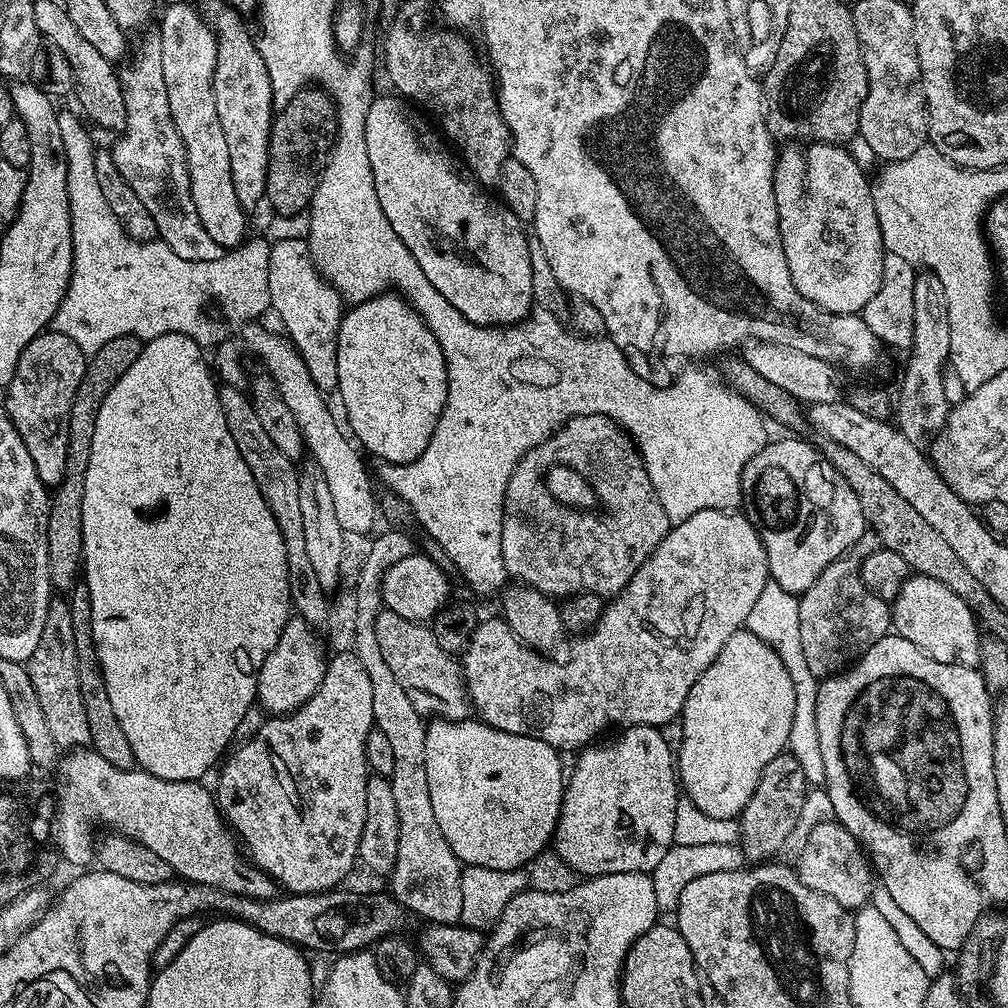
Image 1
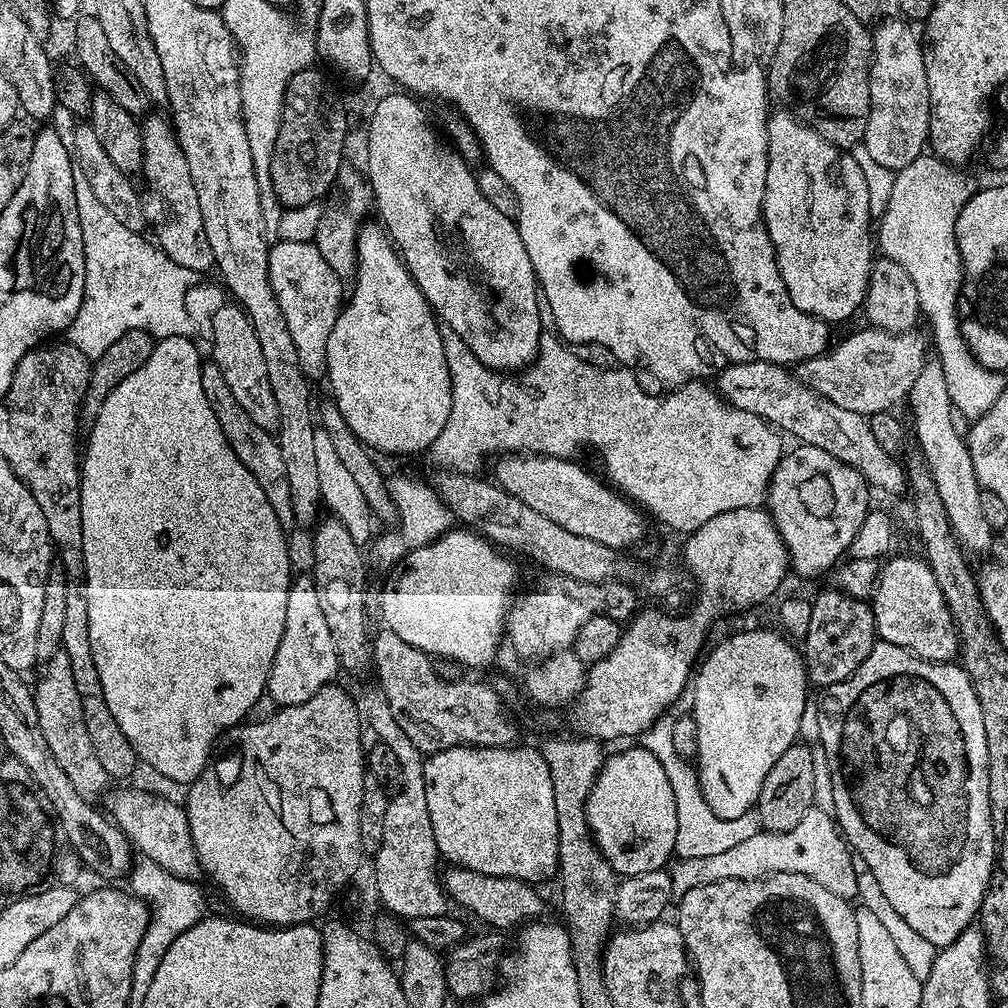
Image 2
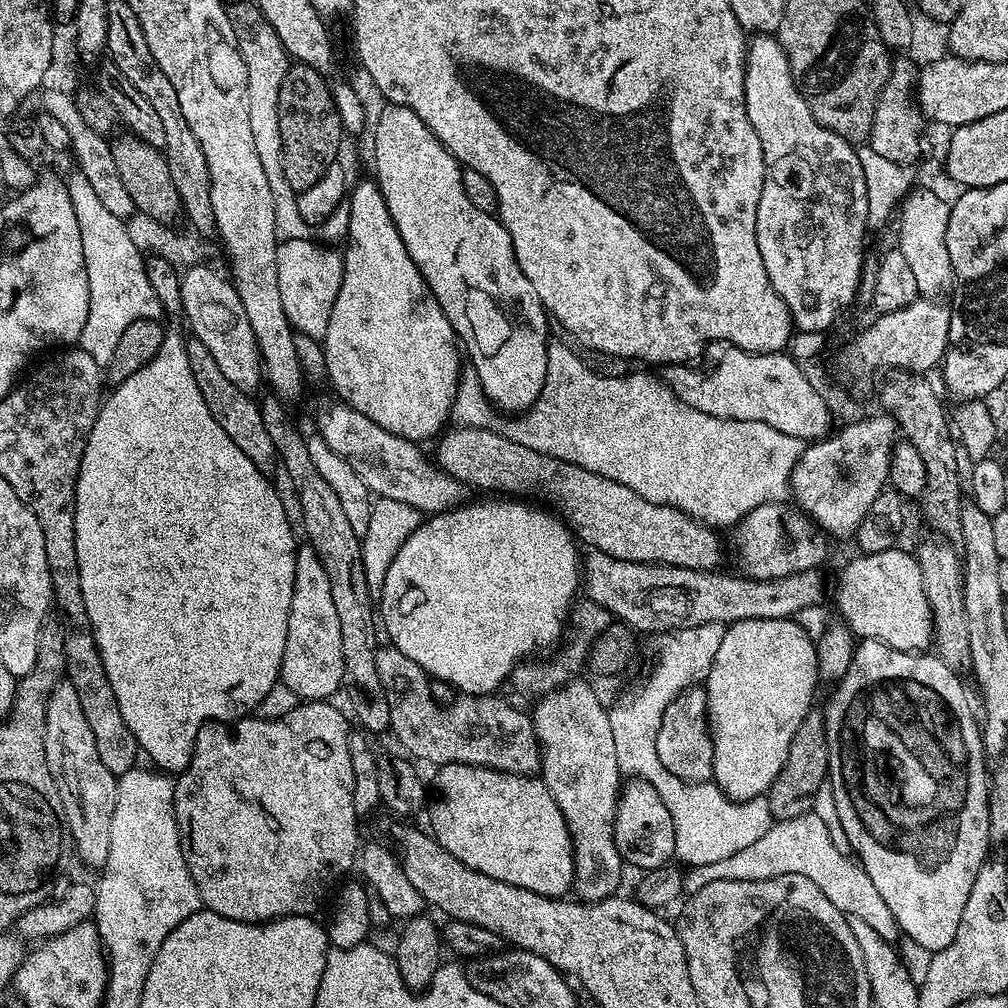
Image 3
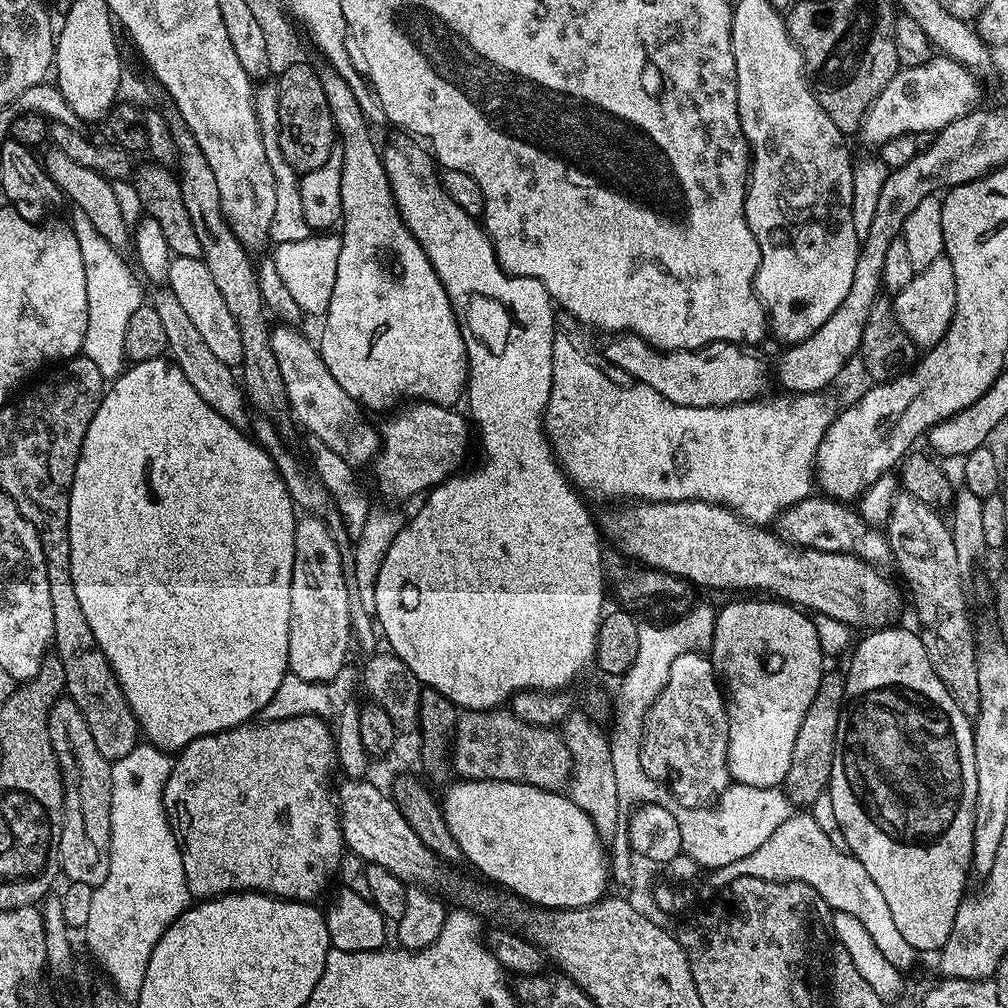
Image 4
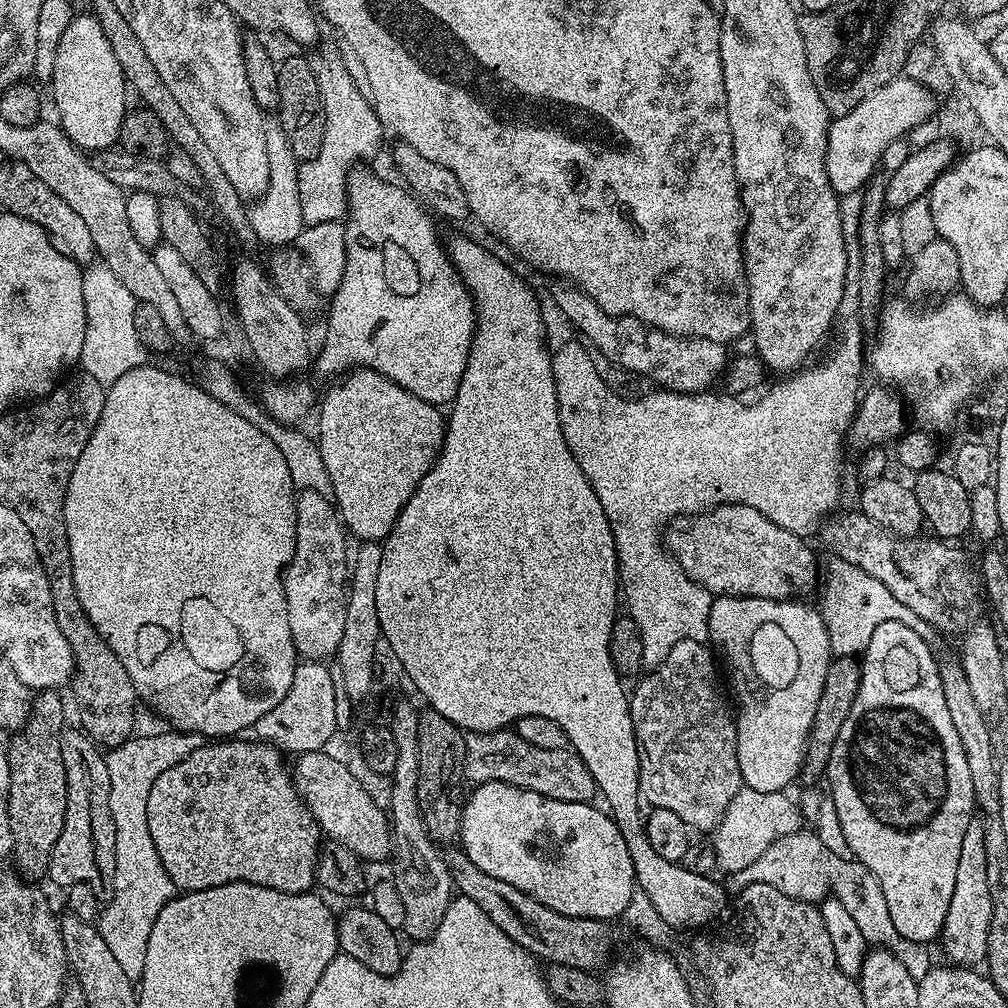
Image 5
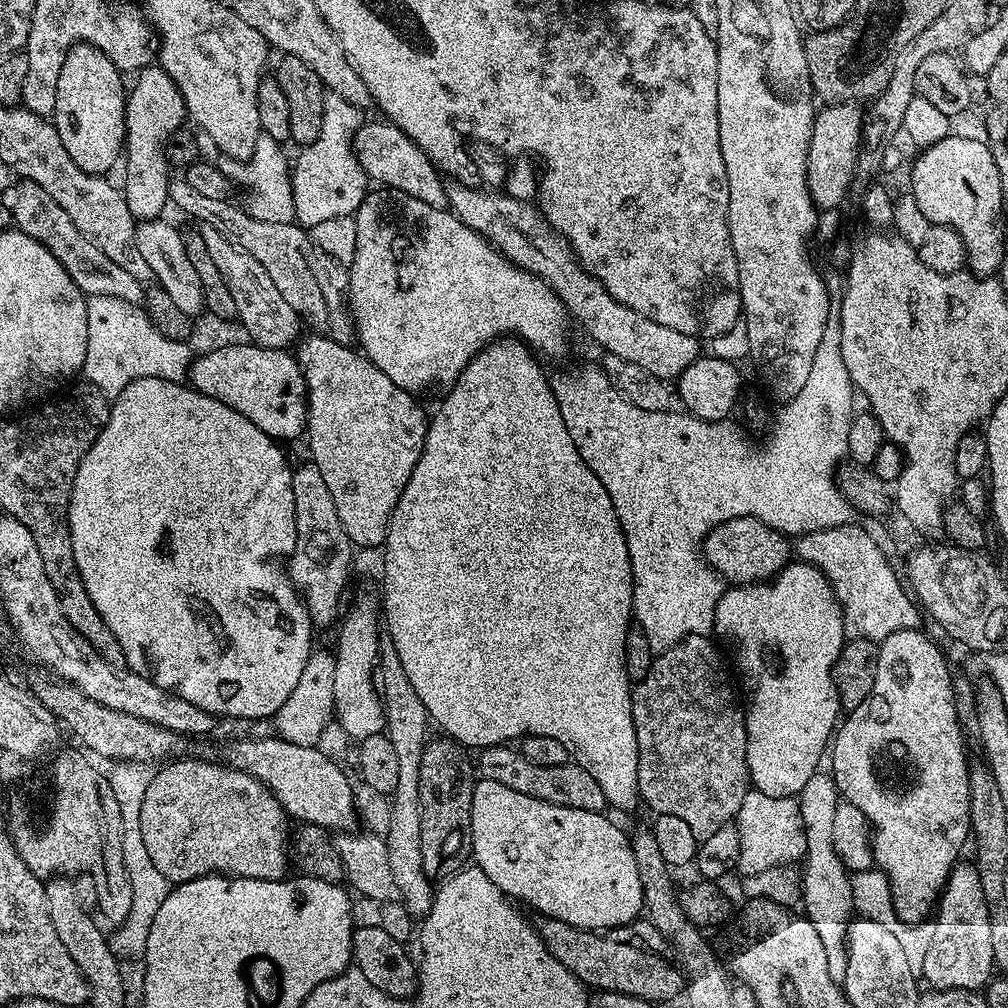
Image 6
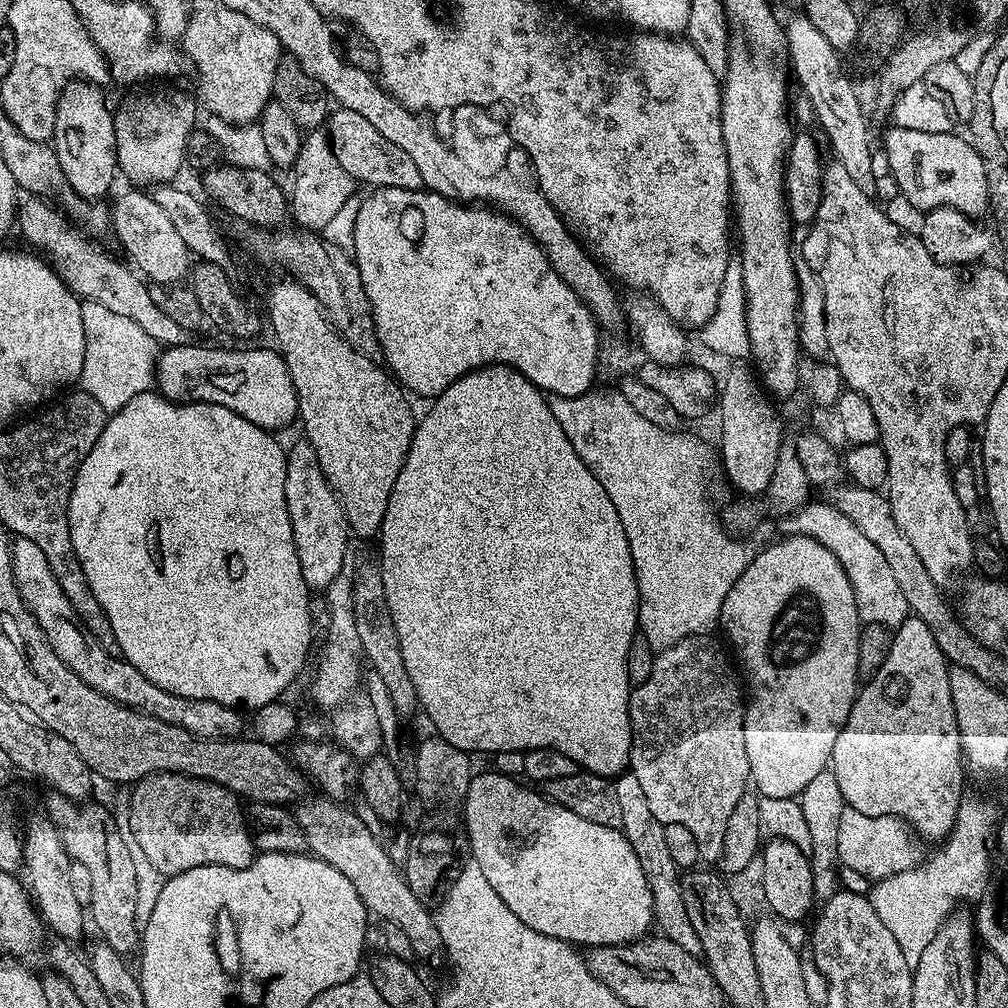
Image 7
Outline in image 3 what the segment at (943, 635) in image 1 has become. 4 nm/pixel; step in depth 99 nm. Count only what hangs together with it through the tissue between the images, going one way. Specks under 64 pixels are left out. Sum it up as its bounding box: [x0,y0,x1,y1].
[836,546,933,654]

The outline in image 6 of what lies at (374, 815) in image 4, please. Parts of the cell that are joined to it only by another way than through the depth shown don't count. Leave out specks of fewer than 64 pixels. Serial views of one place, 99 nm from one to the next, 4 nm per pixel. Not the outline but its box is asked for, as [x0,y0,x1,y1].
[219,734,358,830]

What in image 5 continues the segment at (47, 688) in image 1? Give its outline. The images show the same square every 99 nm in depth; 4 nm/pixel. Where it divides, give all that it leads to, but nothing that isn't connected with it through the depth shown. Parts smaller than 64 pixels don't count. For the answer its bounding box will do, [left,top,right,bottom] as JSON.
[46,731,116,902]

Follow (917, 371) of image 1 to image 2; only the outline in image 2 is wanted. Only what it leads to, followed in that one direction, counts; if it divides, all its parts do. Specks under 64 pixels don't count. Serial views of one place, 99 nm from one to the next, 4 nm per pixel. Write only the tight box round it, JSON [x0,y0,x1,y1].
[907,358,994,553]

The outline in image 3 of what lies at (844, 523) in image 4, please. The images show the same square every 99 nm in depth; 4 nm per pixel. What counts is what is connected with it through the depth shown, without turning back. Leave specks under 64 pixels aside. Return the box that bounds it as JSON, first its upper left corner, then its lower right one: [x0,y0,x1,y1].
[730,500,830,580]

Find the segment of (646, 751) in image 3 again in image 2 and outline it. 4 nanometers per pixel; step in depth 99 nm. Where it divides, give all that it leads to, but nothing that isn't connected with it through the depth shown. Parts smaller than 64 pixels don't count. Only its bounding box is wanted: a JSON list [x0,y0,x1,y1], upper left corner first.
[642,718,761,859]

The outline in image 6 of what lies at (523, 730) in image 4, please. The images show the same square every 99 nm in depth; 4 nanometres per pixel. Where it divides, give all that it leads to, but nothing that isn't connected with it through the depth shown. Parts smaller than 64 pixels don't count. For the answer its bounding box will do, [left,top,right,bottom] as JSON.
[479,744,609,812]

